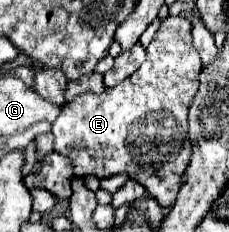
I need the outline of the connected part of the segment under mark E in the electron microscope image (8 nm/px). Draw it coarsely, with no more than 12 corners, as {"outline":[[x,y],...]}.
{"outline":[[166,16],[130,78],[52,124],[78,176],[174,206],[200,54]]}

